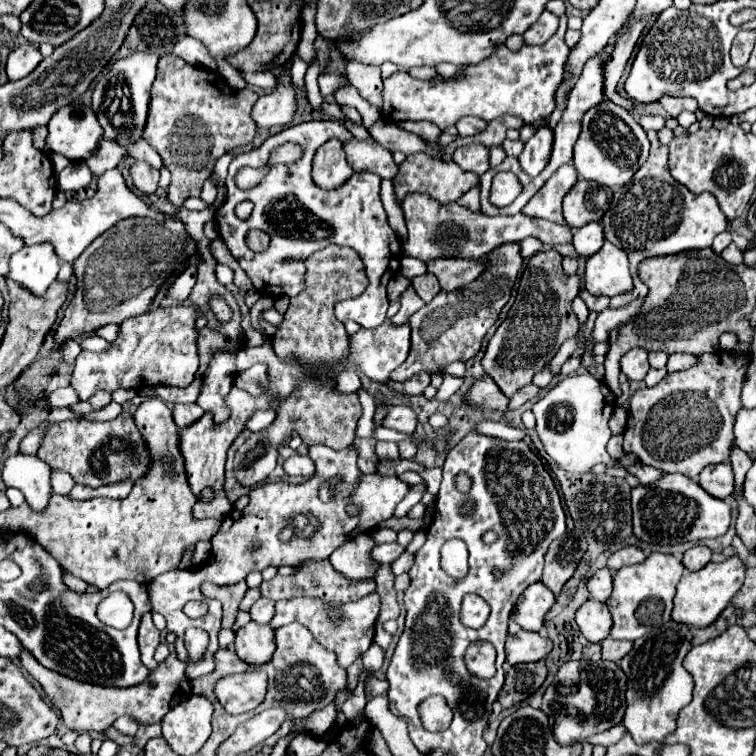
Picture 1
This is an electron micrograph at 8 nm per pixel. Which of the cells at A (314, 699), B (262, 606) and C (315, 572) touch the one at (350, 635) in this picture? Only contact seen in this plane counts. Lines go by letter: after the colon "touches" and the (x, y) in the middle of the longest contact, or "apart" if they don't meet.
A: touches (315, 640)
B: touches (273, 615)
C: touches (307, 596)

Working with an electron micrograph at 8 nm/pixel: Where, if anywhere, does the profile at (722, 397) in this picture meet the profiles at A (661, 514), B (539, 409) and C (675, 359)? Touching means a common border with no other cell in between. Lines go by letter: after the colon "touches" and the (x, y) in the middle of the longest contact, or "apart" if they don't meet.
A: touches (683, 474)
B: touches (652, 466)
C: touches (685, 369)

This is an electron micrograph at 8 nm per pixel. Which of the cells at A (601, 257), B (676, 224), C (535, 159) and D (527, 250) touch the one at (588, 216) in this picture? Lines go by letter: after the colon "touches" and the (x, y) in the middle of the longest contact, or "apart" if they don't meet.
A: apart
B: touches (608, 207)
C: apart
D: apart

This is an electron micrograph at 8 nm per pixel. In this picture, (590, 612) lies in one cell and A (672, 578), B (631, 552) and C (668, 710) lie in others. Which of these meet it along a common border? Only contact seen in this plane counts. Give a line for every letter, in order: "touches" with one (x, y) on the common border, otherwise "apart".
A: touches (611, 618)
B: apart
C: apart

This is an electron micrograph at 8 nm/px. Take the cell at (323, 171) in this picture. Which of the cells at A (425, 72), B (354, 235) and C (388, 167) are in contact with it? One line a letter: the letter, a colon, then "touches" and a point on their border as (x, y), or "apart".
A: apart
B: touches (311, 168)
C: touches (346, 159)

